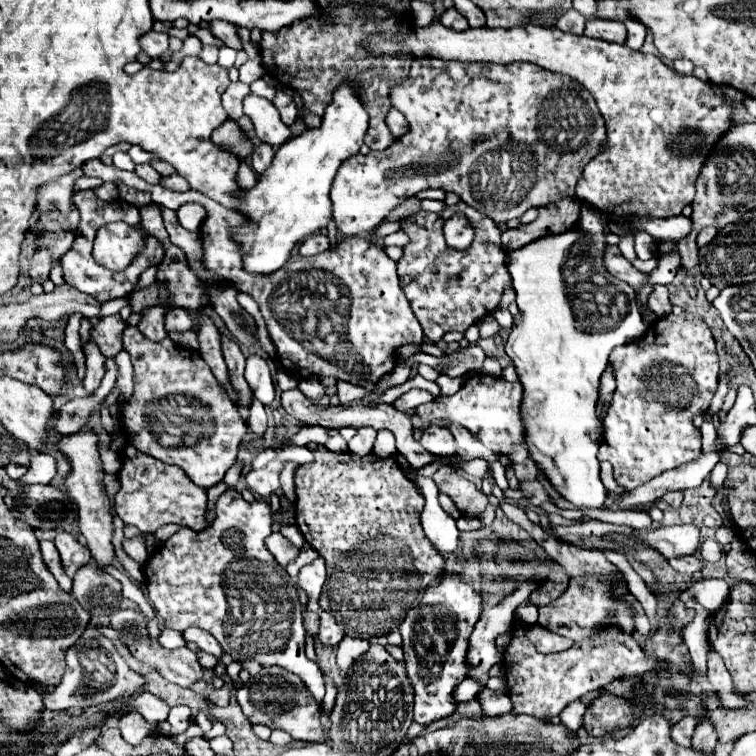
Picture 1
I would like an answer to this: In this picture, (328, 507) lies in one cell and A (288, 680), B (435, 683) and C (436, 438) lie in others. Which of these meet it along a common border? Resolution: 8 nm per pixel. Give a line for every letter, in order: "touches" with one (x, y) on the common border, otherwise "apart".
A: apart
B: touches (419, 601)
C: apart

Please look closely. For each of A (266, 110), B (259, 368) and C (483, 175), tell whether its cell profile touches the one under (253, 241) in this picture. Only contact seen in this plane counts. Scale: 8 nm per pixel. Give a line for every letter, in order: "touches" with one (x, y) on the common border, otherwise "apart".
A: touches (284, 142)
B: apart
C: touches (333, 181)

